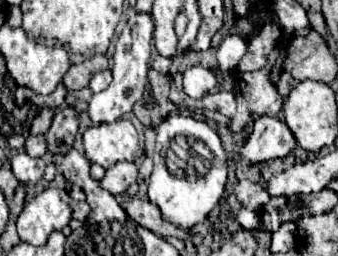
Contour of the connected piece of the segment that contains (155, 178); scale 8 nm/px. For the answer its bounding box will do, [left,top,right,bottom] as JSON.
[148,115,226,229]

